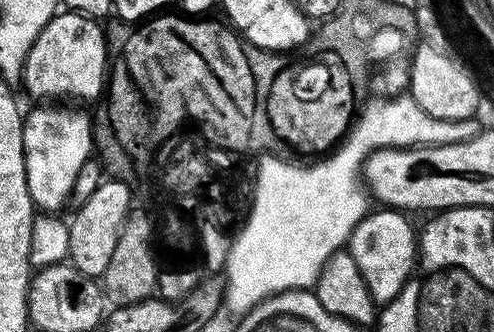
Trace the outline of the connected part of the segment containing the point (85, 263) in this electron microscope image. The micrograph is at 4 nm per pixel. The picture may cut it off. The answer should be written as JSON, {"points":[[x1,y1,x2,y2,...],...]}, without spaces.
{"points":[[103,179,98,187,87,197,82,198,75,218,70,218,69,261,76,265,86,277,102,278,105,267,109,267,109,259,113,259,113,250,117,247,117,239,121,235,121,227,128,213,132,212,133,192,125,181]]}

